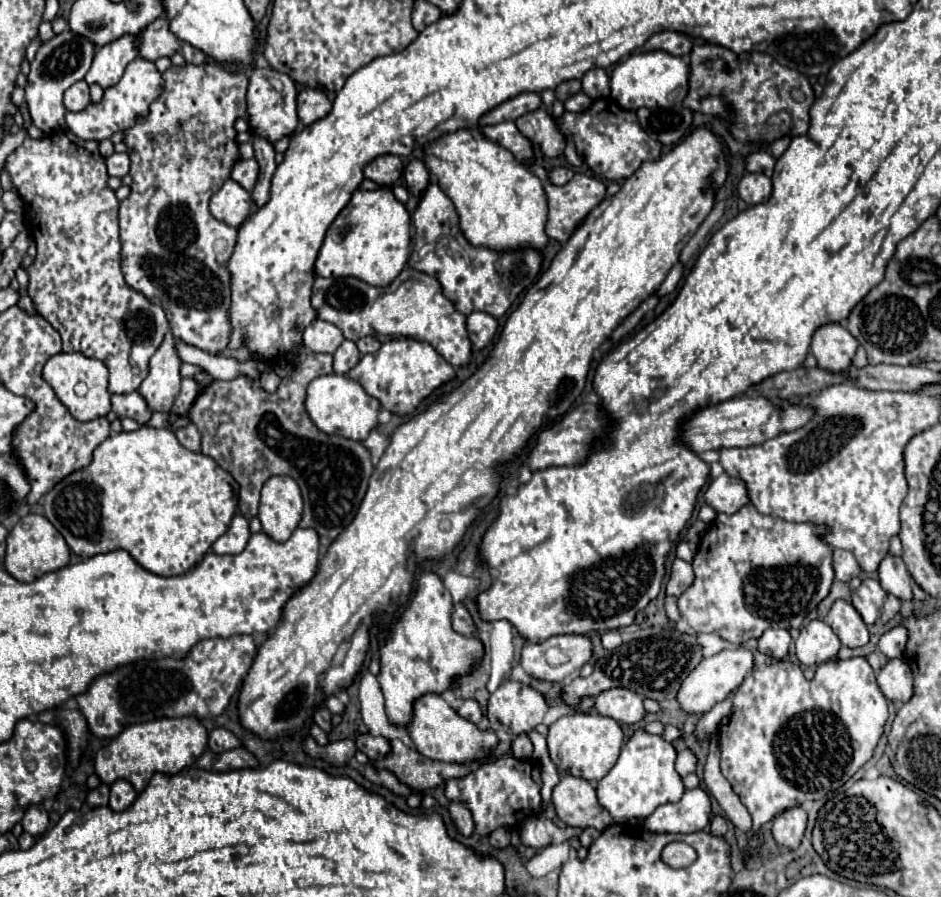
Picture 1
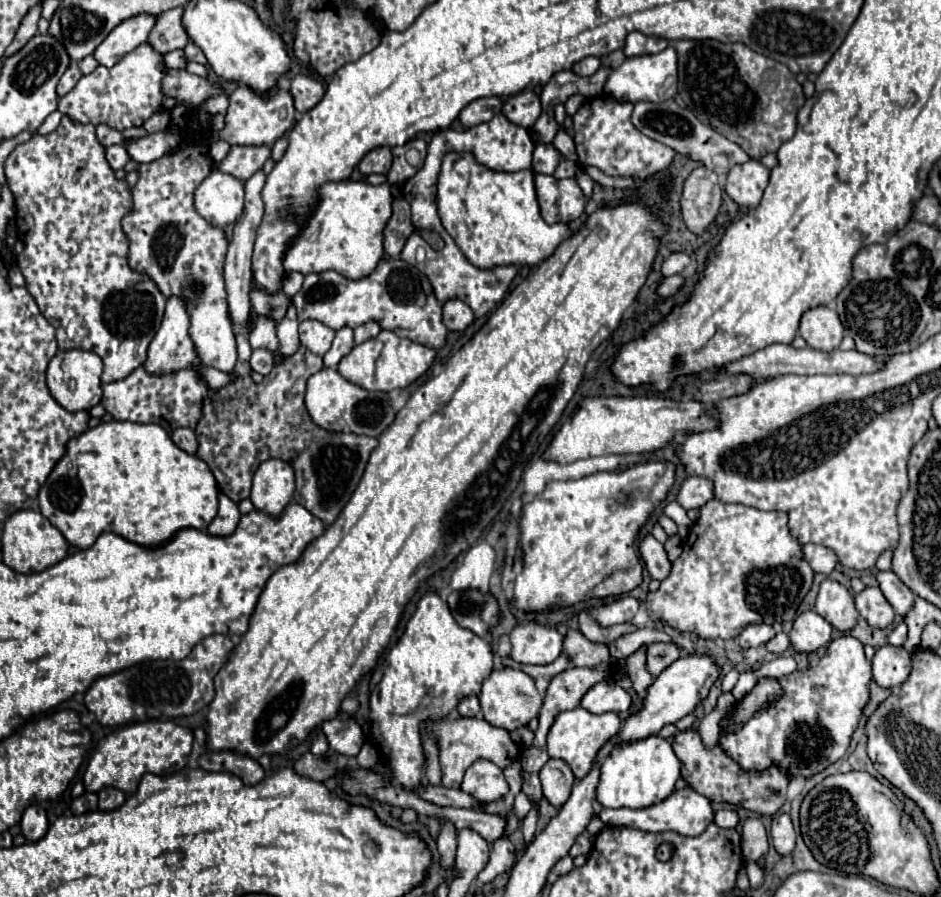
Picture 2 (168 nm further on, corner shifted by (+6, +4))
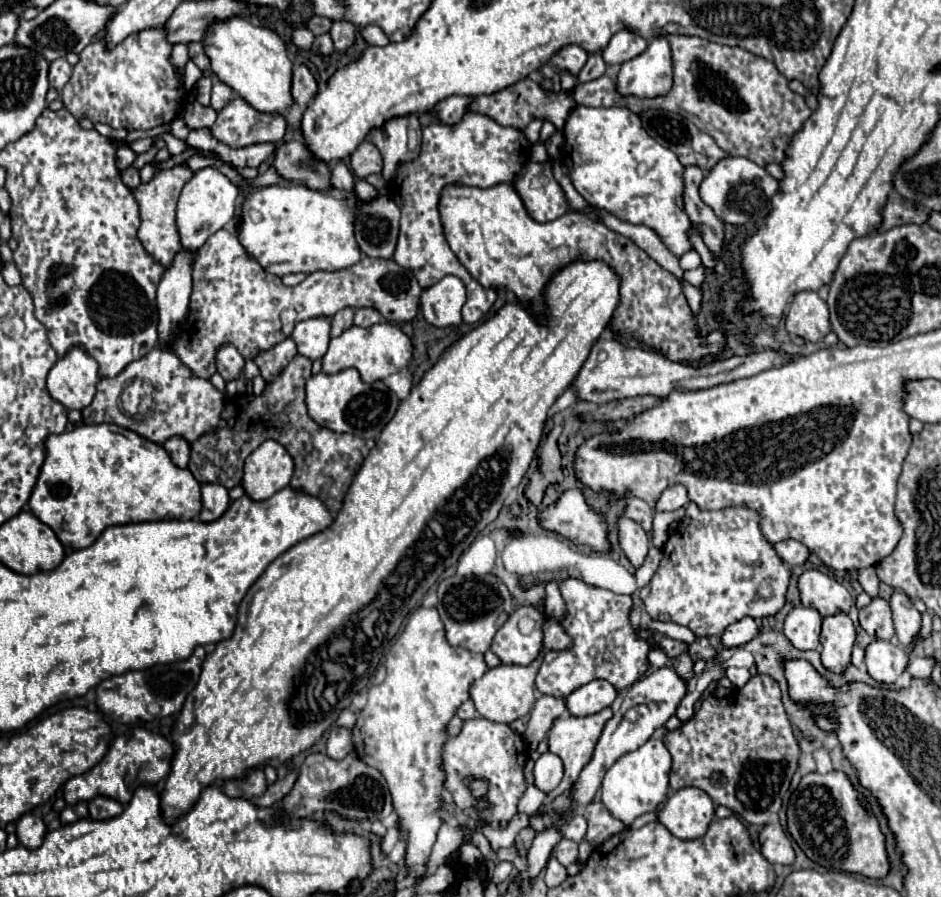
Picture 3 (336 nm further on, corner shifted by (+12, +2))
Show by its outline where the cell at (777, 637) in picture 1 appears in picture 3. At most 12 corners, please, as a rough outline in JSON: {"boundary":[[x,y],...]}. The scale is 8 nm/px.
{"boundary":[[754,619],[732,623],[722,633],[724,647],[740,647],[758,635]]}

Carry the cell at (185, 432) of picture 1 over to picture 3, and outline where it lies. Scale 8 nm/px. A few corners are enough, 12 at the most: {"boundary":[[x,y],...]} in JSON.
{"boundary":[[170,437],[164,449],[178,467],[190,459],[190,443],[184,437]]}

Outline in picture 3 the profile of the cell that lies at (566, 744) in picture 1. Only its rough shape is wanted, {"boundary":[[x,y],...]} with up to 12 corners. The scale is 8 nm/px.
{"boundary":[[612,709],[558,717],[548,749],[564,763],[550,799],[568,791],[592,757]]}

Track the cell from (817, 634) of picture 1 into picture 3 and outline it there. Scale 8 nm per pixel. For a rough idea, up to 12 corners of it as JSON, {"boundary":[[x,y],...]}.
{"boundary":[[794,607],[784,635],[796,649],[820,645],[822,617],[816,609]]}

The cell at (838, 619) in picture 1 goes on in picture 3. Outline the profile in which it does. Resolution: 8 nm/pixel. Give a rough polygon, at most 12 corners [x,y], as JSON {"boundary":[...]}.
{"boundary":[[810,569],[798,579],[804,607],[822,617],[848,613],[852,597]]}

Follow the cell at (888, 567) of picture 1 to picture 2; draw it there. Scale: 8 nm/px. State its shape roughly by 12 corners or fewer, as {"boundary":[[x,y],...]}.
{"boundary":[[880,571],[884,597],[900,617],[914,607],[916,595],[892,571]]}

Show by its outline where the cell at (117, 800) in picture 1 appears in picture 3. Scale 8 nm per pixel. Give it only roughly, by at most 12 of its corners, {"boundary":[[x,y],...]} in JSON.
{"boundary":[[110,797],[88,801],[92,819],[110,819],[122,813],[122,803]]}

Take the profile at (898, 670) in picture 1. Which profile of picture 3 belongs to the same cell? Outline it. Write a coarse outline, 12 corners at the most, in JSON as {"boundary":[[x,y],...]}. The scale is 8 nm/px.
{"boundary":[[890,641],[866,647],[874,681],[890,685],[906,671],[908,655]]}

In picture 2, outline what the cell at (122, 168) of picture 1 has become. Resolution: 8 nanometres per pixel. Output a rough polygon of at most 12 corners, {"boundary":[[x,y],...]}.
{"boundary":[[124,145],[106,149],[106,159],[112,169],[122,169],[130,161]]}

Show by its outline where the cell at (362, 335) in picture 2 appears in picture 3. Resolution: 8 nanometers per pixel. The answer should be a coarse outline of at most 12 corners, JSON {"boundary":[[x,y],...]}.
{"boundary":[[358,309],[354,325],[368,329],[382,317],[374,309]]}

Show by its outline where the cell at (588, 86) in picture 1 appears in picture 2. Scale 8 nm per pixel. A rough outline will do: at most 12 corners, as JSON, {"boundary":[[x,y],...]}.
{"boundary":[[586,57],[574,63],[576,75],[594,75],[600,67],[598,57]]}

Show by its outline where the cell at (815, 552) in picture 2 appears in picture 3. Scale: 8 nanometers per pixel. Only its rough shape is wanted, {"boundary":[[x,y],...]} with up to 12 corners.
{"boundary":[[780,541],[776,553],[788,567],[804,565],[810,551],[800,541]]}

